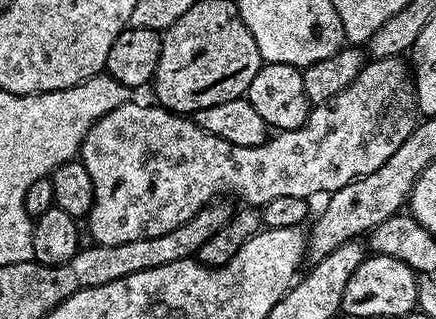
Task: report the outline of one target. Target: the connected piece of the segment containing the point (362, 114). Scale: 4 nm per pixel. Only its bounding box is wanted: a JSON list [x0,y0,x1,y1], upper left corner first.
[79,56,419,246]

